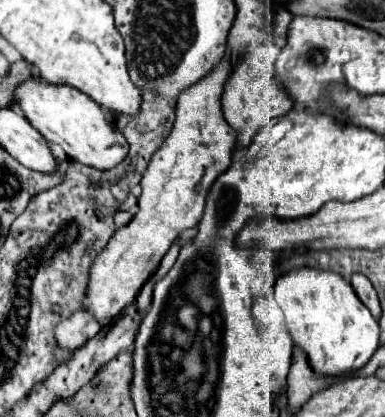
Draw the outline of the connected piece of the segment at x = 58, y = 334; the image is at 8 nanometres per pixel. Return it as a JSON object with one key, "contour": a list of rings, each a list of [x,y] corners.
{"contour":[[[77,310],[73,316],[55,328],[55,340],[61,350],[75,352],[101,330],[101,324],[87,310]]]}

